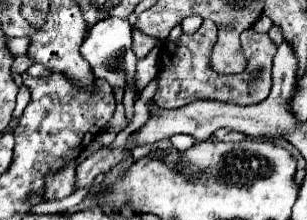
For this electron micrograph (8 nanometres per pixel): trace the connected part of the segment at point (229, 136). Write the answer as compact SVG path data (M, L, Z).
M218 129L216 133L214 133L214 137L218 139L218 141L226 141L226 143L238 143L238 141L244 141L246 139L246 135L242 135L242 133L238 133L238 131L230 131L230 129Z

